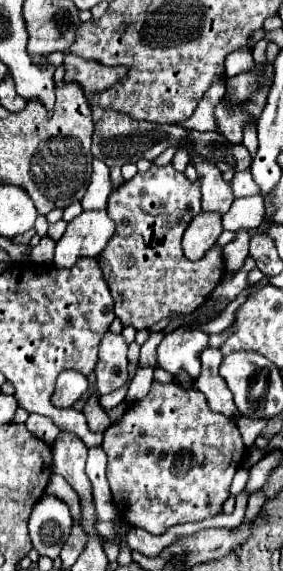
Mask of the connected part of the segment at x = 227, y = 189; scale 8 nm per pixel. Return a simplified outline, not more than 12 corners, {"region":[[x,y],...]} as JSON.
{"region":[[191,156],[201,182],[203,210],[227,212],[231,182],[207,160]]}

